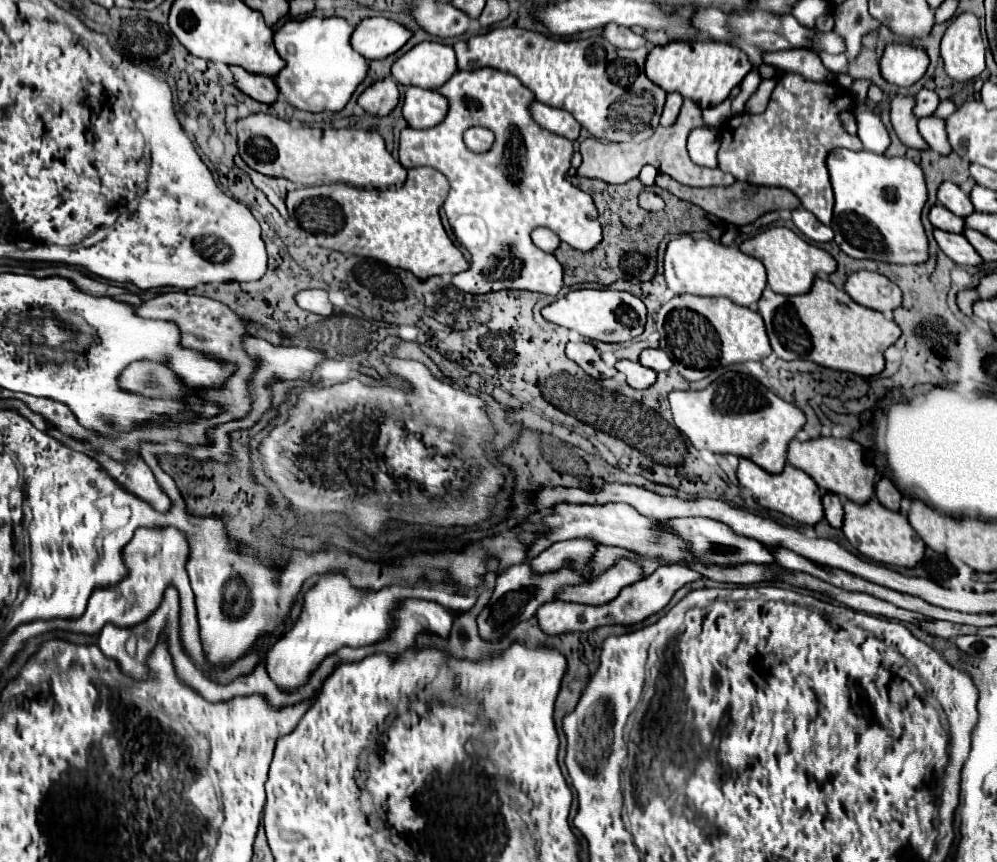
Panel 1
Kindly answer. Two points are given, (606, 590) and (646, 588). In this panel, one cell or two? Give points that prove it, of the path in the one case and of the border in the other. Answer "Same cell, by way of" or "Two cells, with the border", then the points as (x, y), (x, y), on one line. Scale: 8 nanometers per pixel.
Two cells, with the border (557, 598), (563, 601), (587, 605), (608, 604), (609, 601), (612, 601), (619, 595), (621, 589), (624, 589), (627, 585), (636, 584), (643, 577)

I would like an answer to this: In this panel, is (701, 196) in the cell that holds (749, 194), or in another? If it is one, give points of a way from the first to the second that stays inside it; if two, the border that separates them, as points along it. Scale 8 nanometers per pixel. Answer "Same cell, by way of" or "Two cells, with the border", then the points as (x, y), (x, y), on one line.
Same cell, by way of (725, 205)

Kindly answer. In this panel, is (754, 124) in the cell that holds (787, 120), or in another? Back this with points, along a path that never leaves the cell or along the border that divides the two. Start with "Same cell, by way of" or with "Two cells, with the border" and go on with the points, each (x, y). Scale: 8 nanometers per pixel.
Same cell, by way of (760, 143)

